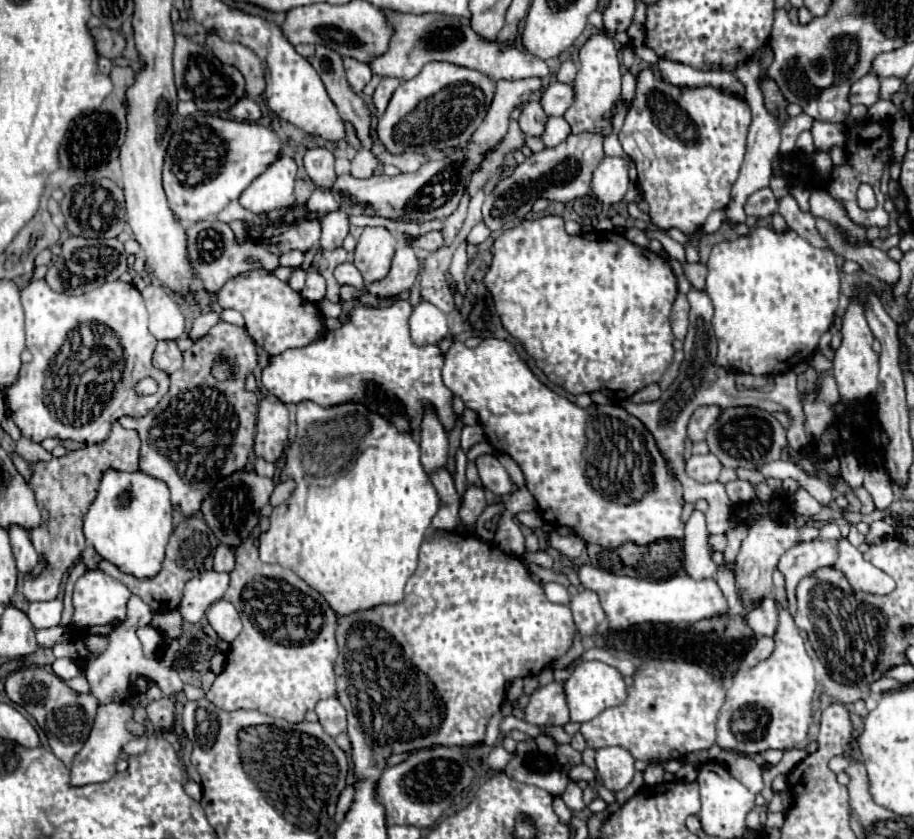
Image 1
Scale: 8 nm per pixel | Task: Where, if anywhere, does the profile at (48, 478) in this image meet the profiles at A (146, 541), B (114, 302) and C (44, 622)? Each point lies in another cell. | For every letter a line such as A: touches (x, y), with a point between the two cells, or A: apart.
A: touches (97, 494)
B: touches (106, 439)
C: touches (43, 601)

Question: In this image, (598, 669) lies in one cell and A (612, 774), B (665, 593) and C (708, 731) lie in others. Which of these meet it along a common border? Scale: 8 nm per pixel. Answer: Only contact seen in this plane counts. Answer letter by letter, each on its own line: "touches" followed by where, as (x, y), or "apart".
A: apart
B: apart
C: touches (608, 708)

